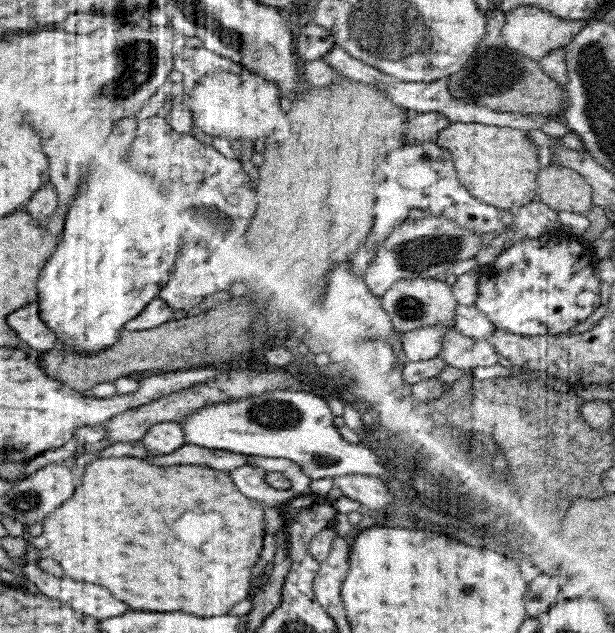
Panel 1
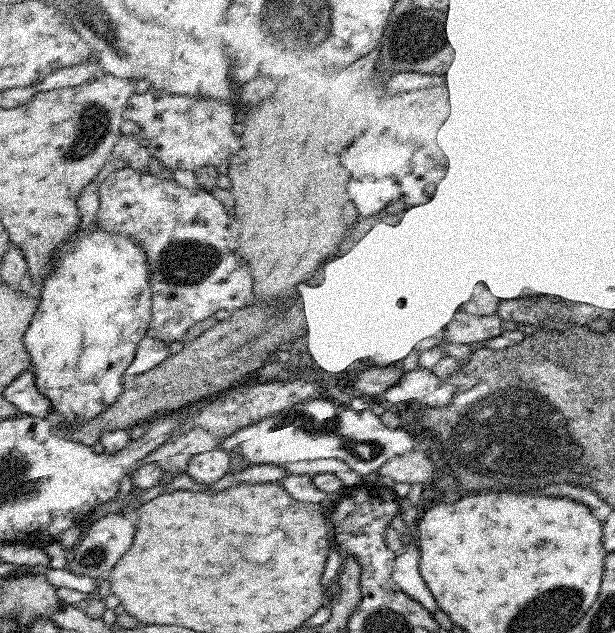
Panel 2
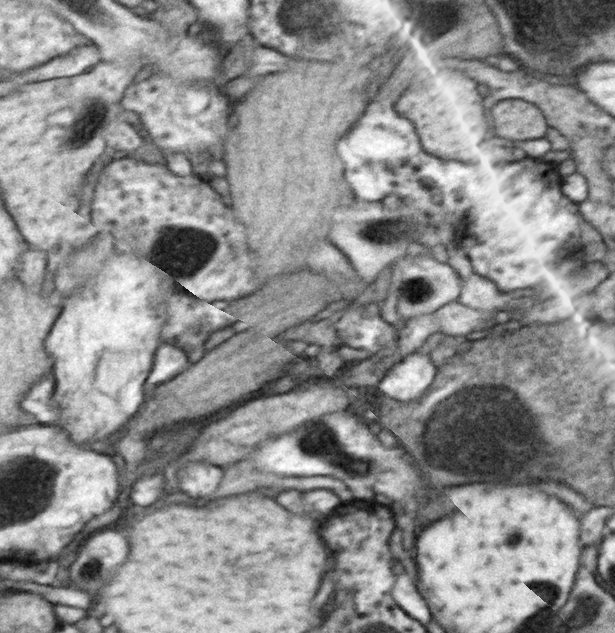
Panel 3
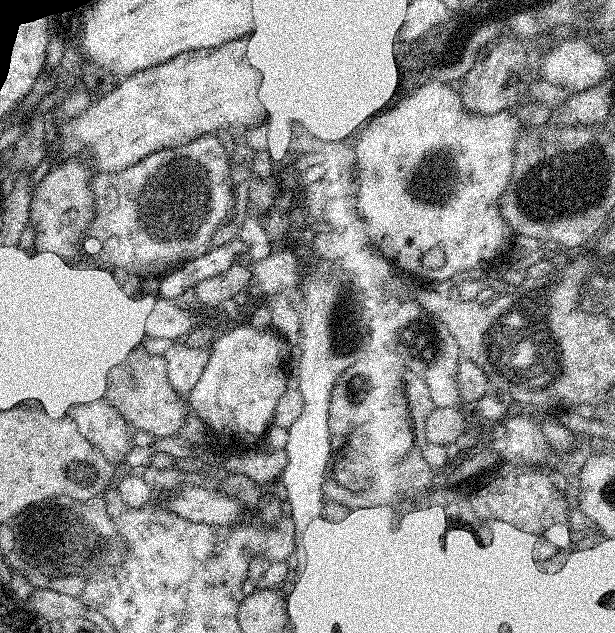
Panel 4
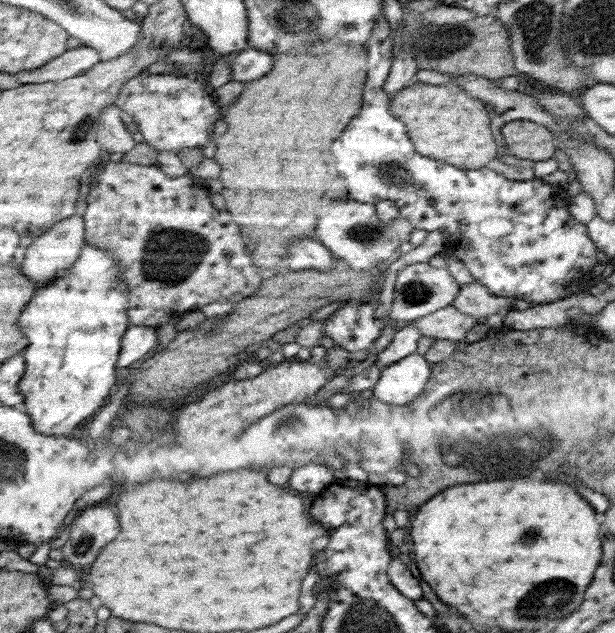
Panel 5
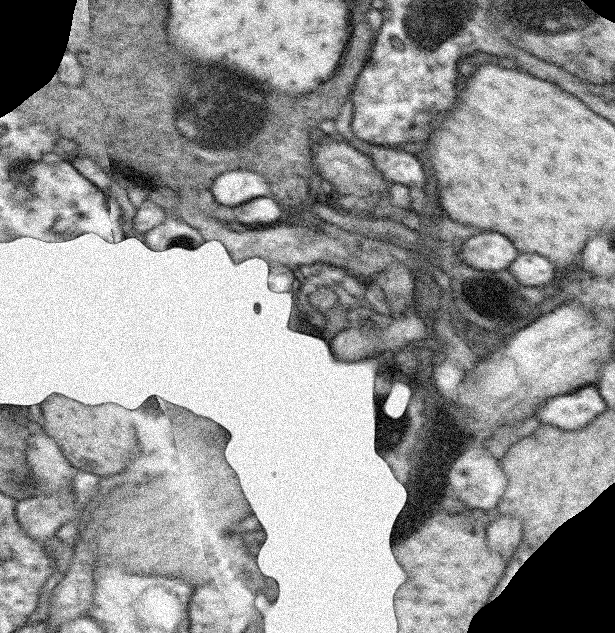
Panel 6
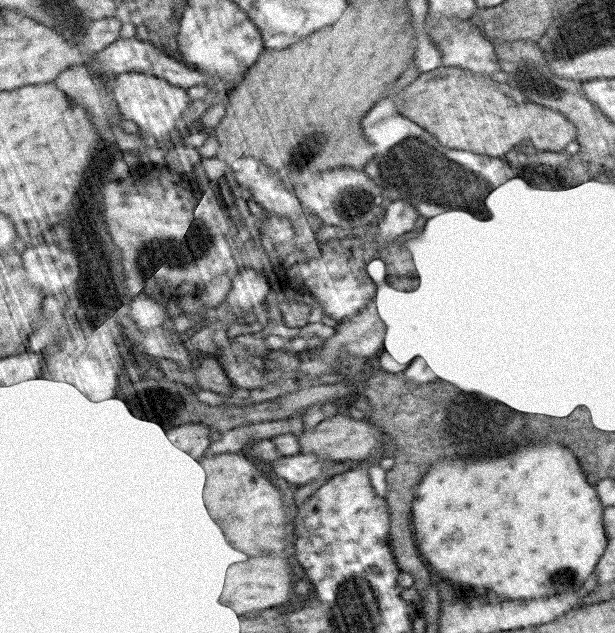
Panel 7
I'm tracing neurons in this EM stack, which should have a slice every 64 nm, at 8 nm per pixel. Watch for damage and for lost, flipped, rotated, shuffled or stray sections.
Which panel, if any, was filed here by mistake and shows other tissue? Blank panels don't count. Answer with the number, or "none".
4

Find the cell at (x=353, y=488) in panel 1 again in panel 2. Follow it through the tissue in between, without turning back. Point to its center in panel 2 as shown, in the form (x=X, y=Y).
(x=414, y=468)

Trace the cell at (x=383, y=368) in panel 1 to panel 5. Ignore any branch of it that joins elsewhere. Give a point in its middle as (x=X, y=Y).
(x=354, y=328)

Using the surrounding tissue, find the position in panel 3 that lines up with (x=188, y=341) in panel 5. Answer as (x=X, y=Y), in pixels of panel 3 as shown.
(x=217, y=358)

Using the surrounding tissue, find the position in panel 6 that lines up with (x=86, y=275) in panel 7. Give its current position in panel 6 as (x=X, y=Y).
(x=451, y=456)

